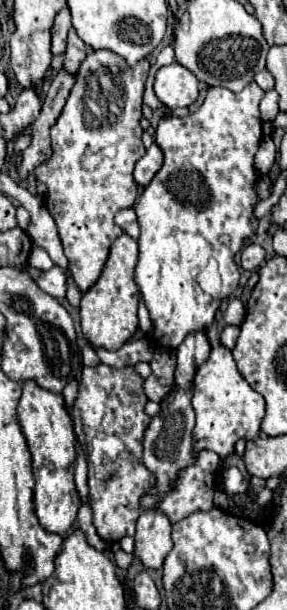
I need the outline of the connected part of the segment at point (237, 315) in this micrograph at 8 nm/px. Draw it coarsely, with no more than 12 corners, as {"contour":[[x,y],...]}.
{"contour":[[232,299],[224,313],[225,323],[240,326],[245,309],[240,299]]}

